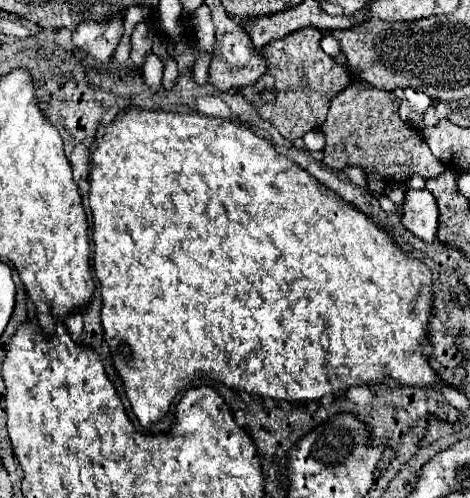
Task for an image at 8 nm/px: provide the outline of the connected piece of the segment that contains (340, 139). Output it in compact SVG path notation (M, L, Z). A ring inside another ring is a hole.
M352 82L346 90L342 90L332 100L328 120L320 126L326 136L326 146L322 150L324 164L332 170L358 166L366 174L382 174L386 182L406 182L414 172L428 180L444 172L446 168L430 152L422 136L400 120L398 104L400 100L394 96L394 92L370 88L370 84Z

